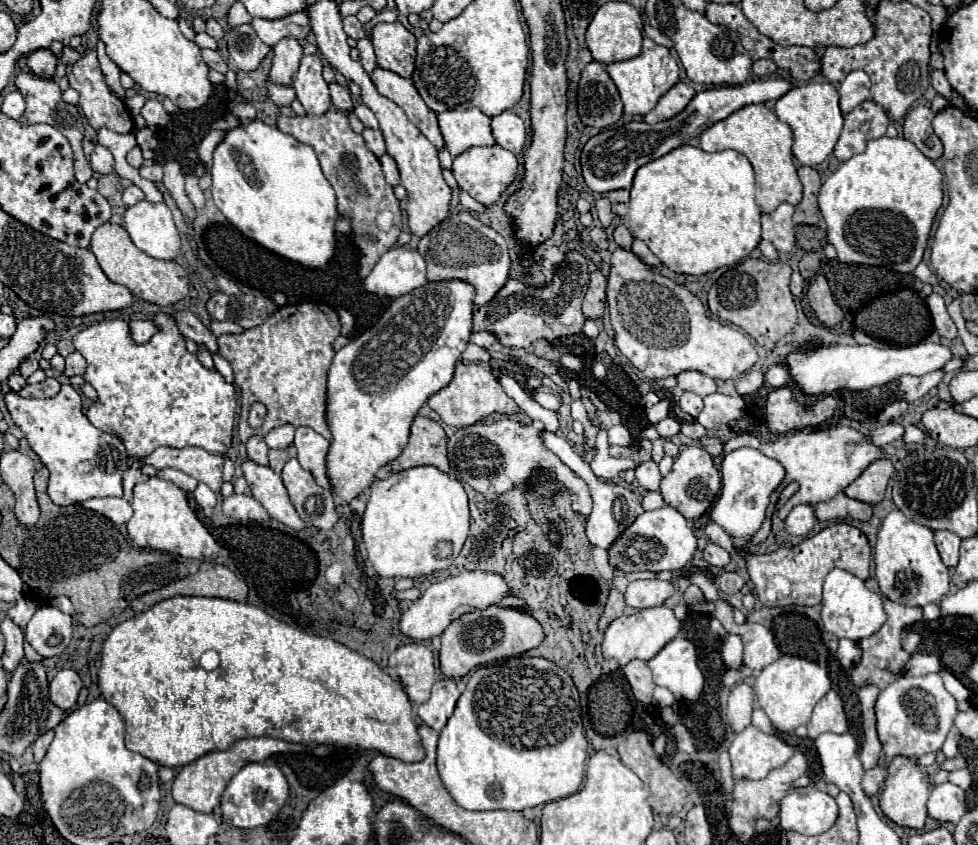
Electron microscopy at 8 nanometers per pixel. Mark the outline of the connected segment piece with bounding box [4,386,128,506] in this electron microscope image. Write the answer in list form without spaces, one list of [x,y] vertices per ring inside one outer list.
[[[62,386],[54,398],[22,398],[16,392],[4,396],[12,422],[24,432],[30,448],[50,470],[48,494],[54,504],[68,506],[90,498],[122,496],[122,474],[128,468],[128,454],[116,436],[96,430],[82,412],[82,398],[72,386]]]

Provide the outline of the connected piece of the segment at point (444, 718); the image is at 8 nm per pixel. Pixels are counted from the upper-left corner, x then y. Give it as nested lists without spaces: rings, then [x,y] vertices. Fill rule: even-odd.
[[[450,678],[438,680],[432,688],[428,702],[420,704],[416,708],[416,714],[424,724],[428,724],[436,732],[440,732],[444,728],[444,724],[448,722],[458,696],[460,696],[460,690],[454,680],[450,680]]]

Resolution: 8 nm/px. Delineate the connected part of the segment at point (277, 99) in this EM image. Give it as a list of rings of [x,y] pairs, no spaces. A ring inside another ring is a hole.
[[[268,82],[268,94],[272,98],[272,102],[280,108],[280,106],[290,106],[296,98],[292,86],[278,86],[278,84],[272,84]]]

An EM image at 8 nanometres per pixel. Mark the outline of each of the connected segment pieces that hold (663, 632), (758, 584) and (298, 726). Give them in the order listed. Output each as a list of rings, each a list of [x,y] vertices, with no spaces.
[[[654,606],[654,608],[644,608],[638,610],[638,614],[632,616],[620,616],[616,618],[606,634],[604,634],[604,642],[602,642],[602,652],[606,658],[616,658],[620,662],[620,666],[628,664],[634,658],[640,660],[650,660],[654,658],[670,640],[674,640],[680,632],[680,620],[674,616],[672,608],[668,606]]]
[[[718,524],[706,526],[706,536],[716,546],[736,552],[746,562],[746,572],[754,584],[756,596],[764,606],[788,606],[788,604],[802,604],[802,606],[816,606],[822,602],[822,584],[826,574],[832,568],[842,568],[858,578],[868,578],[868,566],[870,566],[870,544],[864,532],[850,524],[832,524],[818,534],[806,538],[802,544],[792,548],[778,548],[776,552],[768,554],[752,554],[746,548],[736,548],[730,536],[724,532]]]
[[[174,596],[154,604],[150,610],[142,612],[138,618],[130,618],[118,624],[104,642],[102,648],[102,666],[98,672],[98,686],[102,696],[118,708],[122,718],[126,720],[126,748],[138,752],[160,766],[180,768],[186,766],[200,756],[214,752],[214,750],[228,750],[236,740],[250,738],[250,736],[272,736],[282,738],[286,742],[302,742],[302,744],[334,744],[334,746],[356,746],[356,748],[374,748],[386,756],[398,758],[402,762],[416,762],[424,758],[424,750],[420,744],[418,734],[418,720],[412,716],[412,704],[402,690],[402,686],[384,674],[378,664],[354,650],[348,650],[340,642],[332,638],[312,636],[312,633],[286,622],[276,620],[274,616],[266,614],[258,606],[246,602],[234,602],[216,597]]]

